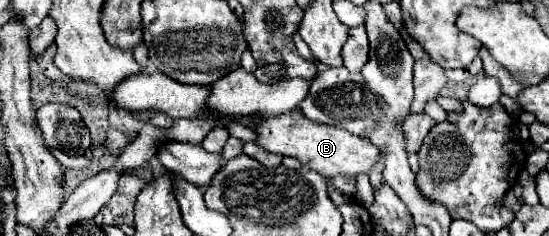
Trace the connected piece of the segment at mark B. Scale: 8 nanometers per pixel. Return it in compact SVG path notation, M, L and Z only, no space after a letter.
M292 108L290 112L284 112L278 116L250 114L246 126L256 134L256 144L260 148L274 154L282 154L282 156L292 156L300 160L304 166L308 166L310 170L322 174L324 178L332 178L336 174L356 176L358 172L370 172L380 152L372 142L358 138L340 126L318 124L306 118L300 108Z

